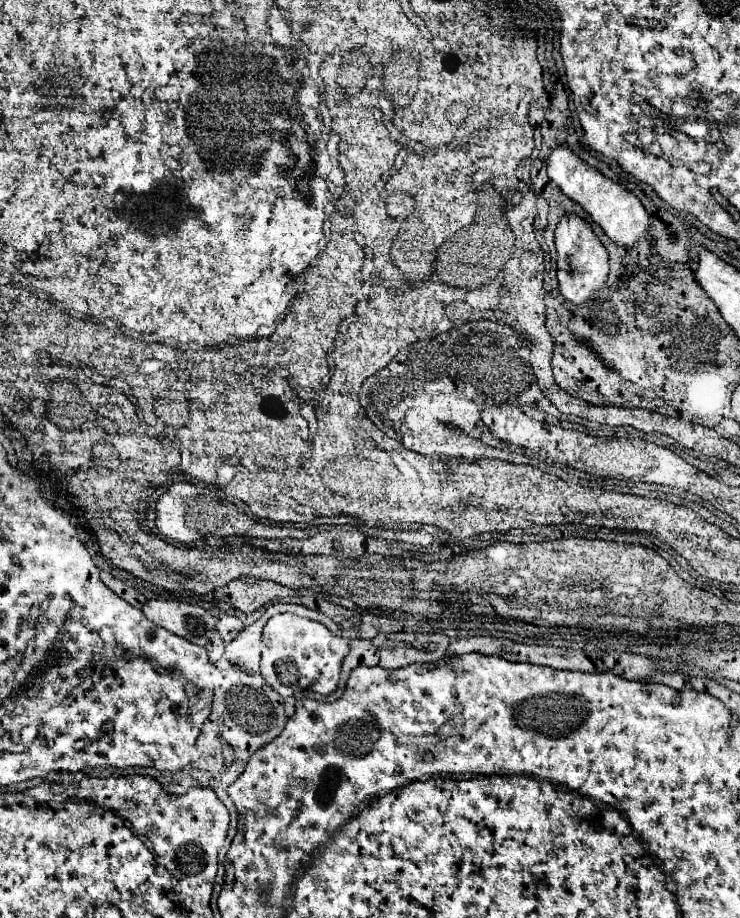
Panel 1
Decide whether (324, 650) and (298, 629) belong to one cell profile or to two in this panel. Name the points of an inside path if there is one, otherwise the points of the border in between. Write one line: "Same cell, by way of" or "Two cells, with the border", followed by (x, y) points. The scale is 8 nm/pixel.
Same cell, by way of (311, 635)

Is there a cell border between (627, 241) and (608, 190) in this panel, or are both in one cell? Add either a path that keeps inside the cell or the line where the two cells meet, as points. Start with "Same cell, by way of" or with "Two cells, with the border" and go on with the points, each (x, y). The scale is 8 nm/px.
Same cell, by way of (623, 216)

